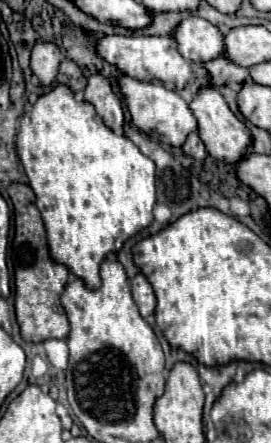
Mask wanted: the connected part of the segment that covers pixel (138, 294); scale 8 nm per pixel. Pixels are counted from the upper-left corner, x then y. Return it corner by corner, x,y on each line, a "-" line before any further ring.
138,273
130,285
132,285
132,295
140,309
140,315
146,319
148,315
154,313
154,307
156,307
156,297
154,297
152,285
148,283
148,279
142,273

